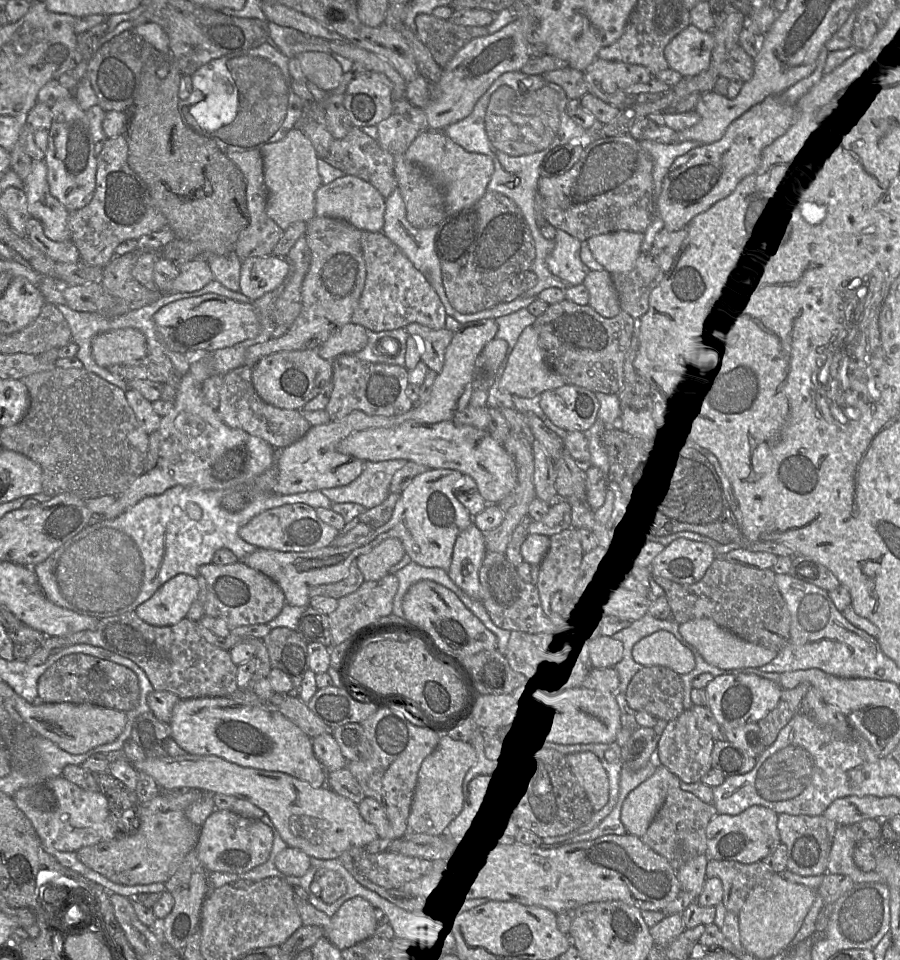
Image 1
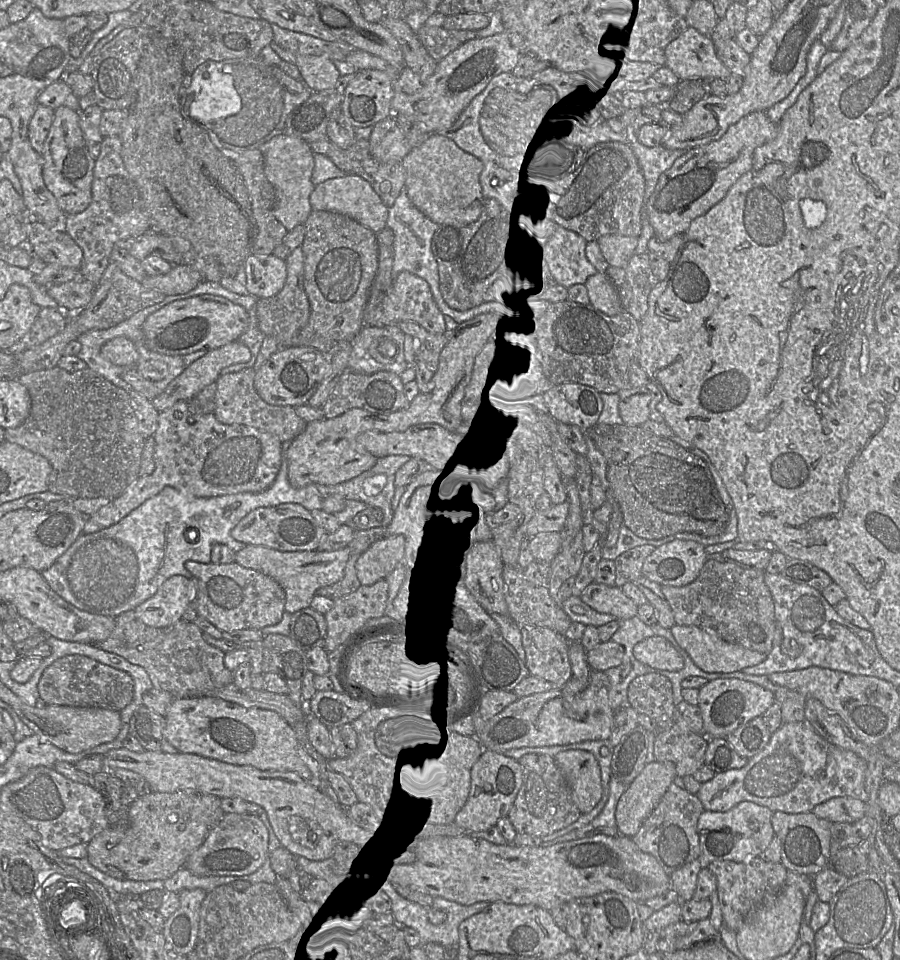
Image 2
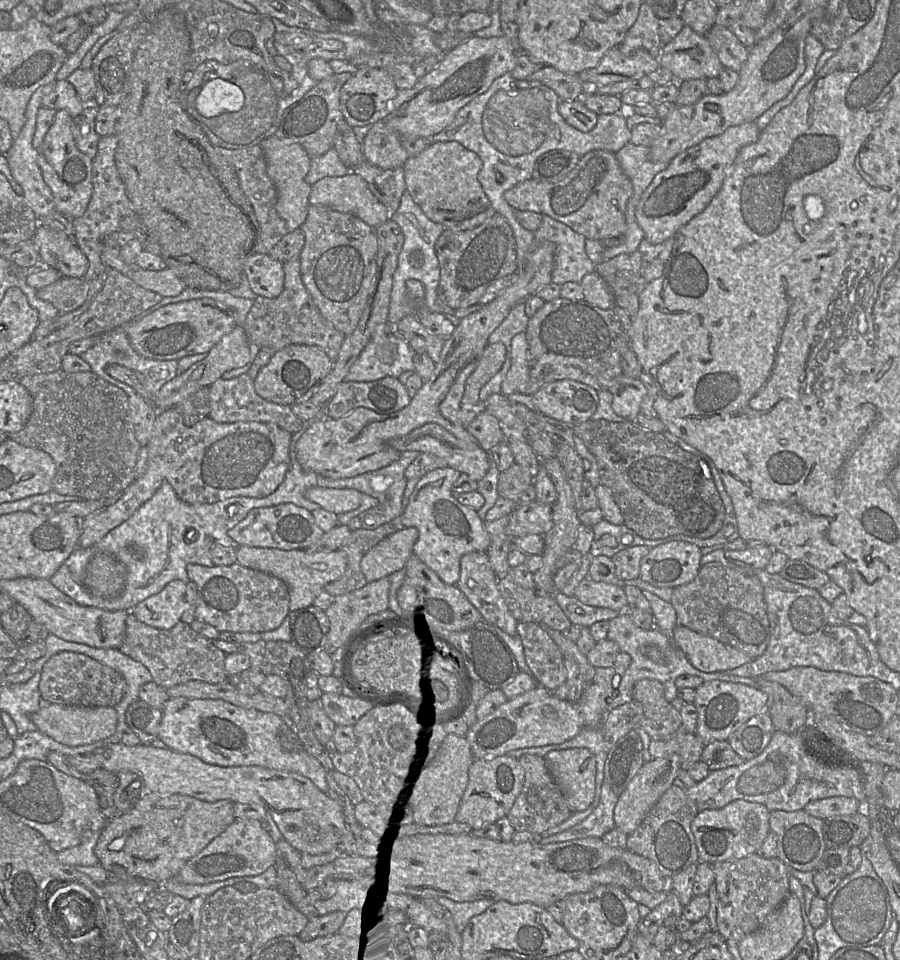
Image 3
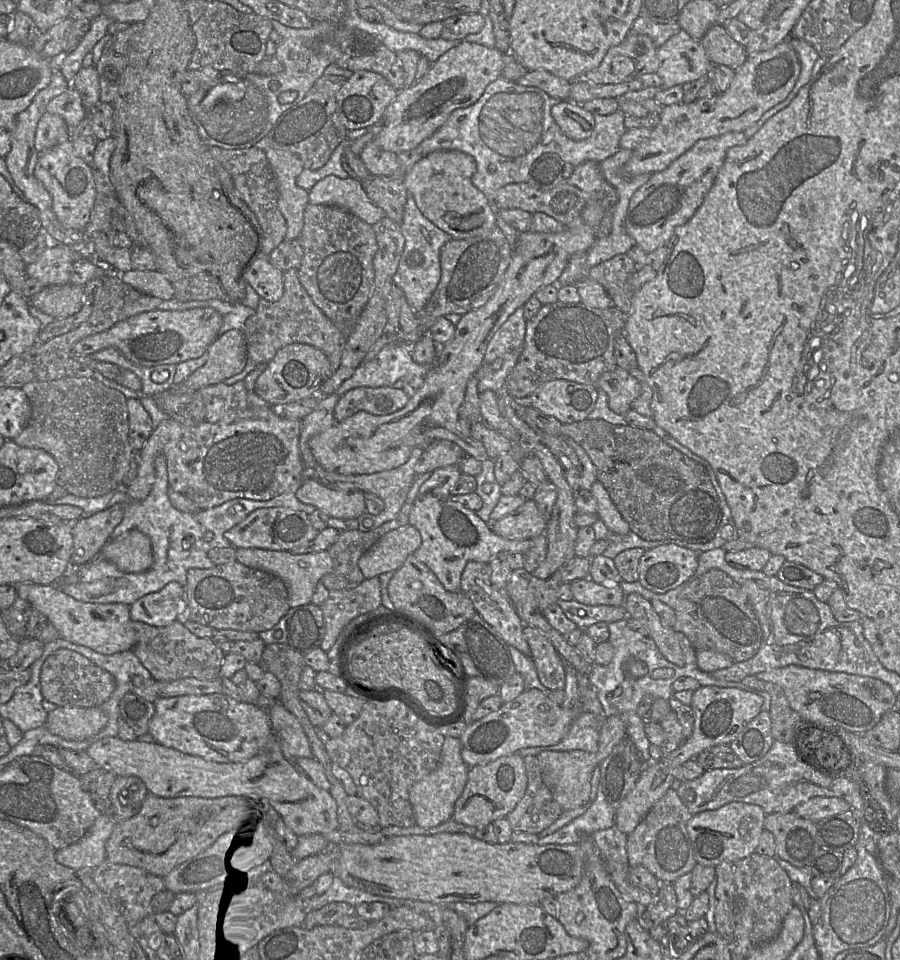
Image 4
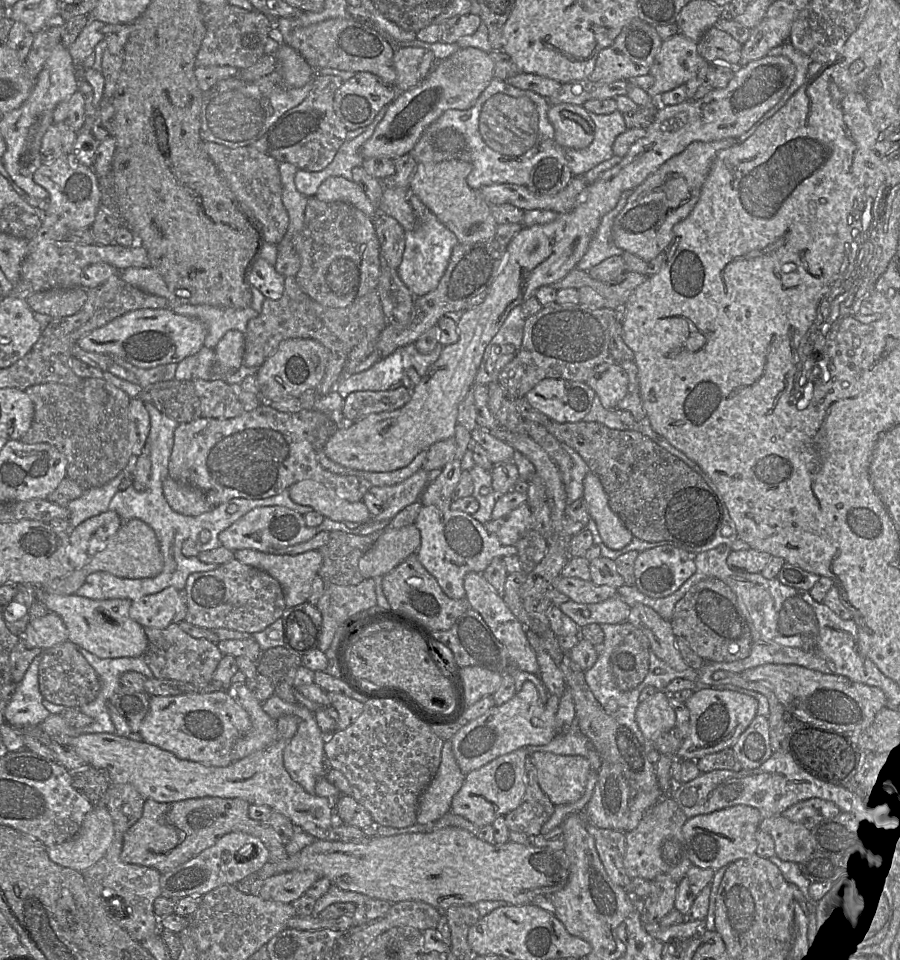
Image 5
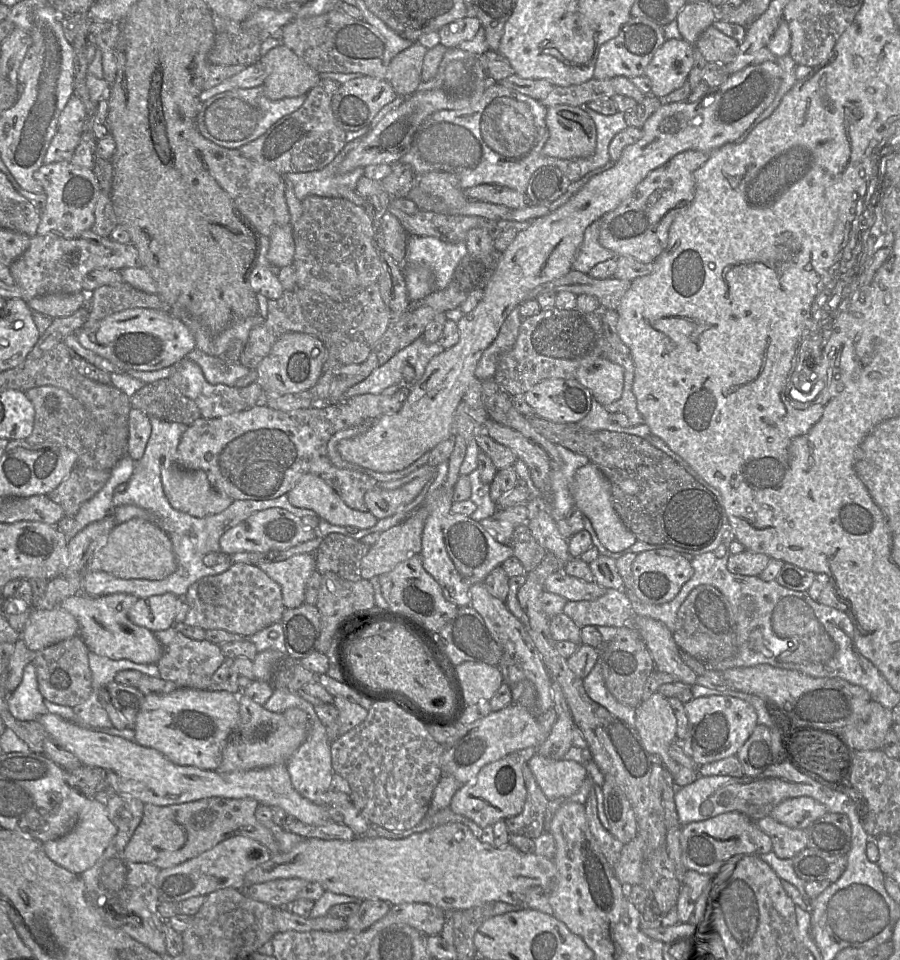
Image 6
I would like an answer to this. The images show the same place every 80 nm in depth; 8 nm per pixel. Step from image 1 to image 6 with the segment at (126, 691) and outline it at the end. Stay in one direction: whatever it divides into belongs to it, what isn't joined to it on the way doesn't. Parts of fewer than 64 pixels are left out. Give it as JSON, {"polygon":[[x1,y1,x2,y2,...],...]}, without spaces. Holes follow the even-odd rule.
{"polygon":[[79,634,36,652,35,666,38,689,48,701,61,706,75,707,85,702,92,692,92,673,89,649]]}

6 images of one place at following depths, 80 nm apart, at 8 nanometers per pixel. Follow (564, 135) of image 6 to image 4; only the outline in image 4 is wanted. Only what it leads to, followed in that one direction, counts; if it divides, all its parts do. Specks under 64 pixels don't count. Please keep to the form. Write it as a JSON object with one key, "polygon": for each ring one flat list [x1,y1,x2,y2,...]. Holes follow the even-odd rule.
{"polygon":[[569,100,555,101,551,115,562,133,575,141,587,139,595,128,594,115]]}

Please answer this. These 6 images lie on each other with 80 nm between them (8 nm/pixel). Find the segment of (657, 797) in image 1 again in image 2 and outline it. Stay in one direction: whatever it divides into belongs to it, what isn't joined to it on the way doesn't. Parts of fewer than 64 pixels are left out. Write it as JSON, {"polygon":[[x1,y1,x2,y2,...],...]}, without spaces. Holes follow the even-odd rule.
{"polygon":[[650,761,620,796,616,805,616,823,620,835,632,838,656,808,676,777,676,766,670,761]]}

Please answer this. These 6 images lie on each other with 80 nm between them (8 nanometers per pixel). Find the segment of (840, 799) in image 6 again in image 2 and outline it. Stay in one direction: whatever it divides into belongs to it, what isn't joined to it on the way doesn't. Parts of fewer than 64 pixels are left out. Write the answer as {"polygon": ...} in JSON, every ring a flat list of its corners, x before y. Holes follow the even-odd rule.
{"polygon":[[808,721,783,723,771,735,765,748,751,757,744,767,716,773,711,780,701,783,696,796,702,802,705,810,715,812,725,812,743,801,750,801,768,807,773,812,806,813,812,812,816,805,834,797,849,796,867,802,866,770,867,761,865,759,850,750,830,743]]}

